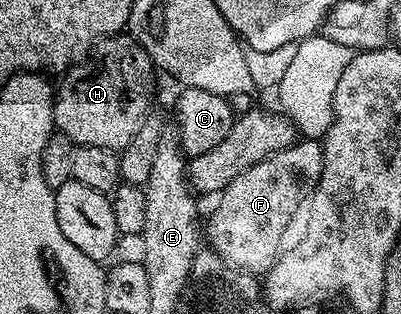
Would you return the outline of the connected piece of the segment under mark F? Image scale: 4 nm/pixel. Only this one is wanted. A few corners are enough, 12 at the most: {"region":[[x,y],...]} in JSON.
{"region":[[301,140],[239,172],[216,199],[208,245],[264,275],[321,175]]}

